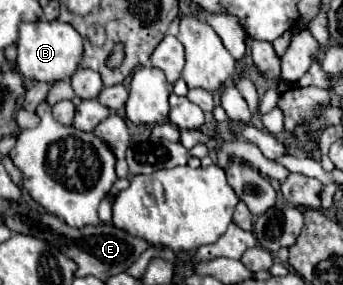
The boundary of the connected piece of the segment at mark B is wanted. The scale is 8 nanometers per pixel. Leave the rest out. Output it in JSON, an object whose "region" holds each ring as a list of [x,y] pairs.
{"region":[[[35,21],[19,25],[17,41],[17,71],[33,81],[57,83],[69,79],[83,57],[83,37],[69,25],[61,21]]]}

